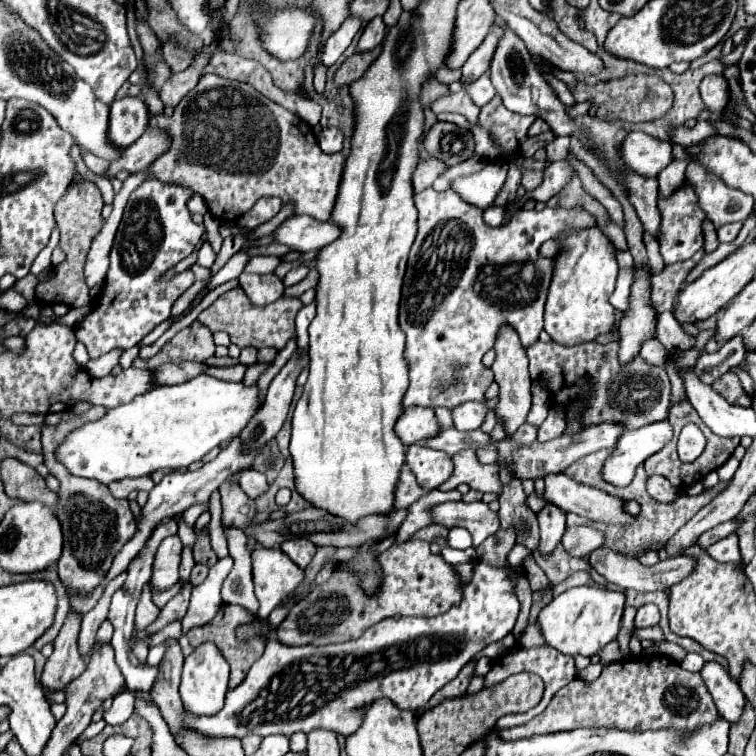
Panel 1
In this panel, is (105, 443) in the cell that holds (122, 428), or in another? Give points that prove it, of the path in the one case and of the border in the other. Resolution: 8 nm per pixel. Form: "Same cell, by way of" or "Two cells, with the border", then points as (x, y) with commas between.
Same cell, by way of (116, 440)

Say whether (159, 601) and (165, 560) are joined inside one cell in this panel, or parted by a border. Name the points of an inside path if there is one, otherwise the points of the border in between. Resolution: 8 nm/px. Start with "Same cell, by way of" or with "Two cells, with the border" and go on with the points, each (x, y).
Two cells, with the border (151, 584), (156, 589), (159, 589), (160, 591), (165, 591), (166, 589), (170, 589), (170, 587), (173, 587), (176, 583), (179, 583), (180, 581)

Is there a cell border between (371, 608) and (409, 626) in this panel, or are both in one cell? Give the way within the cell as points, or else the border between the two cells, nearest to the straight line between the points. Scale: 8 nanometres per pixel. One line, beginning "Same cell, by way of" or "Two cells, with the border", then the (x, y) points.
Two cells, with the border (330, 644), (356, 640), (362, 636), (365, 630), (368, 630), (372, 625), (384, 619), (409, 616), (436, 616), (446, 613), (446, 611), (459, 604)

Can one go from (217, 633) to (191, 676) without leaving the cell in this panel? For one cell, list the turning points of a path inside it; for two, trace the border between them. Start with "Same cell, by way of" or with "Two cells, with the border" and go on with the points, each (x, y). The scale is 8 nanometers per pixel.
Two cells, with the border (194, 648), (202, 646), (204, 643), (209, 642), (216, 644), (218, 651), (220, 651), (222, 657), (226, 659), (229, 665), (229, 688)

